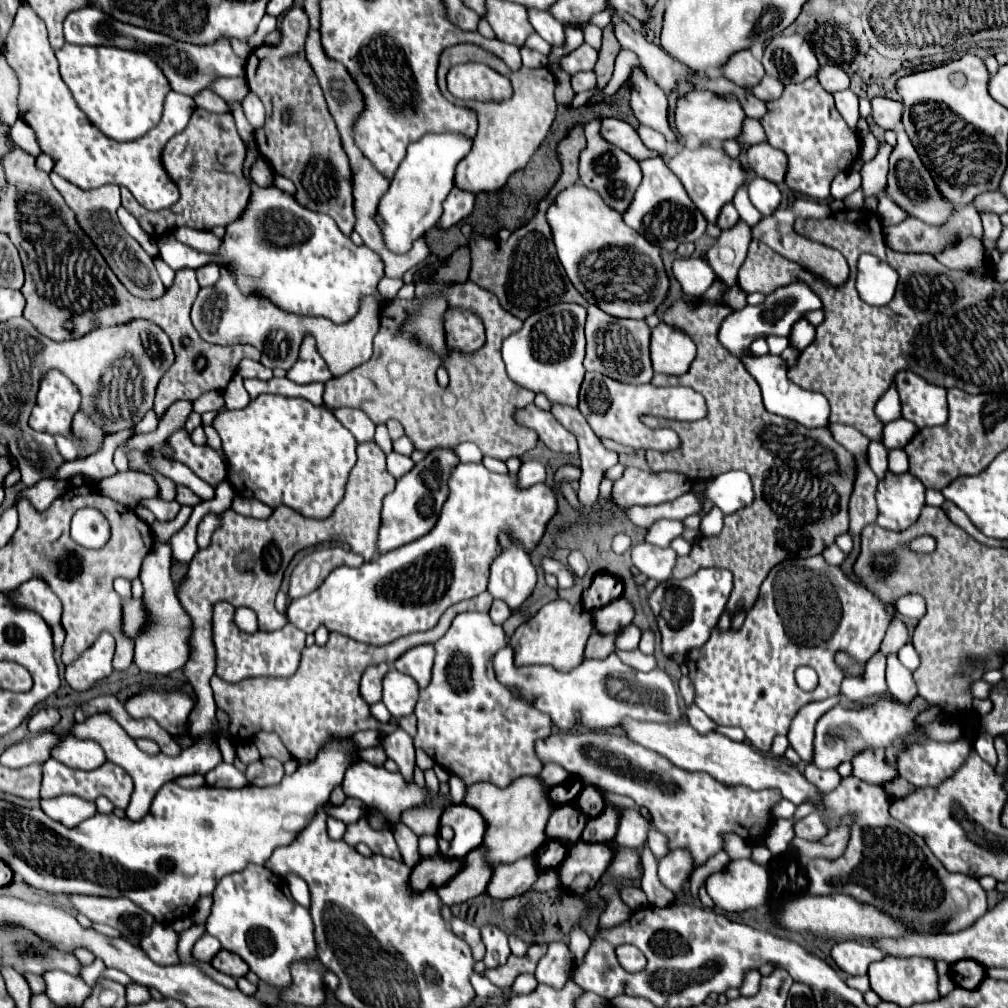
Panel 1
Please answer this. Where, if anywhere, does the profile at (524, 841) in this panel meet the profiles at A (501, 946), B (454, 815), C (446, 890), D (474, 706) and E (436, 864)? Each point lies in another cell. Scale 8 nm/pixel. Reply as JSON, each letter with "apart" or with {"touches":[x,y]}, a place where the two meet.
{"A":"apart","B":{"touches":[480,815]},"C":{"touches":[484,858]},"D":{"touches":[497,785]},"E":"apart"}

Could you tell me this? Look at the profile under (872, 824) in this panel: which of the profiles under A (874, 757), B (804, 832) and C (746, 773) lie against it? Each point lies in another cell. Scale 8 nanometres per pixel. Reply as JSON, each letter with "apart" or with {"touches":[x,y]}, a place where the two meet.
{"A":{"touches":[867,781]},"B":{"touches":[824,822]},"C":{"touches":[824,805]}}

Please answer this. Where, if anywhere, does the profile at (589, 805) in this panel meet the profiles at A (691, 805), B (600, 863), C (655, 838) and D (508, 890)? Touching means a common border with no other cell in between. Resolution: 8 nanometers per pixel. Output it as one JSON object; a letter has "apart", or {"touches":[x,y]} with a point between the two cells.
{"A":{"touches":[593,785]},"B":"apart","C":"apart","D":"apart"}

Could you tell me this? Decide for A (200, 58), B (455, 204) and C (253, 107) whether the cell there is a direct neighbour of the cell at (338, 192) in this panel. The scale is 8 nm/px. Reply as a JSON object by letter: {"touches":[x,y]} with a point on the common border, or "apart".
{"A":{"touches":[245,67]},"B":"apart","C":{"touches":[264,107]}}

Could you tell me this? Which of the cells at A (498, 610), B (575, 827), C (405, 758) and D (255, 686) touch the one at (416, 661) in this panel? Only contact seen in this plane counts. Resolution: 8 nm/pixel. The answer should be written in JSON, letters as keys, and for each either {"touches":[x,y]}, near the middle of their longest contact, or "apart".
{"A":"apart","B":"apart","C":"apart","D":{"touches":[409,649]}}

